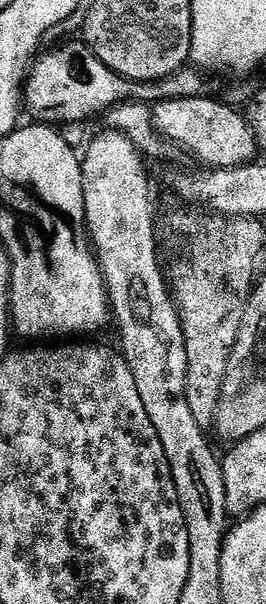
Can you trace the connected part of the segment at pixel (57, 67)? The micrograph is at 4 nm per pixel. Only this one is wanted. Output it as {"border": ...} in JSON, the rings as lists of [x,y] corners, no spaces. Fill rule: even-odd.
{"border":[[[70,44],[59,52],[50,52],[47,56],[39,55],[24,85],[25,103],[29,111],[31,108],[38,112],[39,121],[50,126],[68,126],[68,118],[75,122],[84,122],[84,114],[91,118],[97,117],[97,112],[105,113],[113,106],[128,100],[131,81],[123,78],[115,69],[114,73],[110,66],[107,61],[97,56],[93,47],[85,48],[82,44]],[[88,64],[93,64],[91,72],[86,70]]]}

